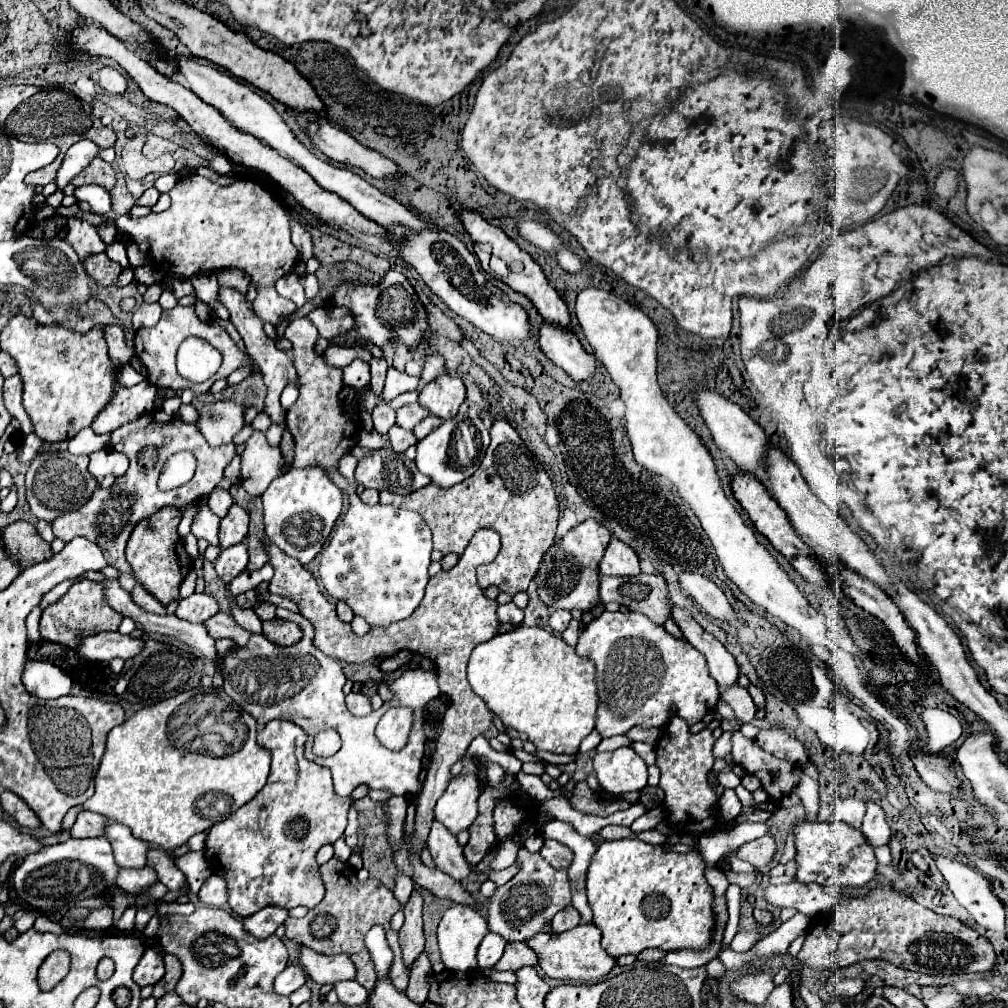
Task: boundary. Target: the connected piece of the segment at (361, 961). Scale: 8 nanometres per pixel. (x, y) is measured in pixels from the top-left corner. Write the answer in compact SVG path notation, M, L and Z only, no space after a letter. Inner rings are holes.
M331 858L329 862L325 862L321 866L321 876L323 876L323 882L325 882L325 888L327 888L325 898L319 902L319 906L311 908L301 920L287 918L285 920L285 936L289 940L293 940L295 944L307 946L307 948L311 948L319 954L349 954L353 958L355 966L357 966L357 982L361 986L365 986L367 992L373 992L373 988L377 984L377 972L375 972L371 954L369 954L363 938L365 938L365 932L371 926L379 924L379 926L385 928L387 942L389 942L389 946L393 948L393 954L395 954L389 980L395 982L395 986L401 992L405 992L409 976L407 976L405 966L403 966L399 936L397 936L397 932L393 932L389 928L391 916L401 908L401 904L397 902L393 892L389 888L385 888L377 878L369 878L365 882L359 882L355 870L347 862L341 862L337 858Z

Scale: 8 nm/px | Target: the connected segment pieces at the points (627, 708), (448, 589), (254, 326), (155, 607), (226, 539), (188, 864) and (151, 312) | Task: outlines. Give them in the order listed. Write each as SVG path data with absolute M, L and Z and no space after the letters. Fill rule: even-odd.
M619 610L603 612L597 620L589 622L583 628L583 634L575 650L581 658L587 658L595 664L595 674L597 674L595 680L597 680L597 696L599 696L595 730L603 738L615 734L627 734L635 726L643 726L643 728L661 726L669 718L671 706L675 706L677 716L681 716L691 726L697 724L709 710L713 710L719 700L717 684L709 676L703 654L699 654L699 650L695 650L687 640L673 638L663 626L653 624L643 614L619 612Z
M493 530L475 532L465 554L457 562L457 566L453 566L451 570L441 570L439 574L429 578L423 602L407 620L395 622L387 628L371 628L369 634L365 634L363 638L355 636L351 626L337 618L335 604L331 604L319 592L313 574L307 572L299 564L299 560L287 556L279 548L275 548L275 544L271 544L271 542L267 542L267 552L269 552L269 560L275 568L275 576L269 584L269 592L285 596L299 604L301 614L315 626L315 640L313 640L315 648L319 648L327 656L333 656L333 658L337 658L341 662L349 662L349 664L363 664L373 658L387 658L391 654L395 654L397 650L413 650L413 652L419 652L421 656L429 658L437 666L439 688L443 694L447 694L451 698L451 706L445 712L443 730L441 730L439 738L435 740L437 746L431 756L431 768L427 770L427 778L423 782L423 790L417 800L415 834L413 834L413 842L411 842L411 852L419 854L421 844L427 840L429 828L433 824L433 808L435 808L439 796L445 792L447 782L451 780L449 768L455 762L463 760L469 744L491 726L491 710L471 690L465 668L467 668L471 650L477 644L491 640L499 628L499 622L495 616L497 602L485 598L483 590L477 584L477 576L475 576L475 568L479 564L487 564L487 562L495 560L495 556L499 552L499 536Z
M221 288L219 290L219 296L221 296L221 302L227 306L227 310L231 312L231 322L235 326L235 330L241 334L245 346L249 348L249 354L253 358L253 362L257 364L257 368L261 370L263 374L263 380L267 387L267 395L264 400L263 412L275 422L275 424L283 424L285 422L285 410L281 408L281 392L283 388L287 386L289 380L297 380L297 374L295 374L295 366L293 362L289 360L289 354L287 352L281 352L277 350L275 342L271 338L267 338L267 334L263 332L263 322L259 320L259 316L255 316L253 308L251 308L251 302L247 302L247 298L243 294L239 294L237 290L231 290L231 288Z
M135 584L133 592L131 592L131 600L135 600L137 606L141 606L143 610L147 612L153 612L153 614L165 614L165 606L161 606L141 584Z
M234 503L229 514L221 520L221 528L219 528L221 548L229 548L233 544L243 542L247 536L247 526L249 526L249 514Z
M189 850L185 856L181 856L181 858L175 860L175 862L177 862L179 870L187 876L191 892L197 894L199 888L203 886L203 882L211 876L211 870L209 870L209 866L207 866L207 862L205 862L203 852L191 852L191 850Z
M159 302L141 304L139 308L133 310L133 328L139 330L143 326L155 326L159 322L159 316L161 316L162 311Z

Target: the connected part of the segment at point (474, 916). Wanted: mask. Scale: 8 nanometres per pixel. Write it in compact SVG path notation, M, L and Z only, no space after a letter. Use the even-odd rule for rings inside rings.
M453 904L441 918L437 940L447 970L477 970L477 948L487 934L485 918L469 906Z

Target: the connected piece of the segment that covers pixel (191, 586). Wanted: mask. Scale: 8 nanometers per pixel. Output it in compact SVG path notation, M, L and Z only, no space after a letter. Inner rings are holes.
M191 570L187 574L187 578L183 580L183 584L181 584L181 598L187 598L187 596L191 596L195 592L195 580L197 580L197 572Z

